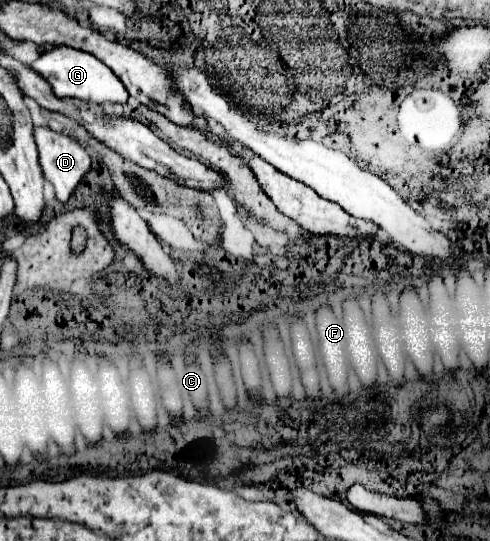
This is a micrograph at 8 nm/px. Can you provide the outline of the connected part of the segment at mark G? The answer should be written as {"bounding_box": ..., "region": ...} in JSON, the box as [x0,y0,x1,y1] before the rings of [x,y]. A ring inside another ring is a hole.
{"bounding_box":[32,44,128,106],"region":[[[64,44],[50,46],[44,54],[40,54],[40,58],[32,62],[32,70],[50,82],[56,96],[72,96],[72,98],[80,98],[80,100],[92,100],[98,106],[106,100],[110,100],[110,102],[126,102],[128,100],[126,88],[122,88],[122,82],[118,80],[118,76],[114,76],[114,72],[110,72],[110,68],[106,68],[106,64],[102,64],[98,58],[94,58],[86,52],[66,48]]]}

